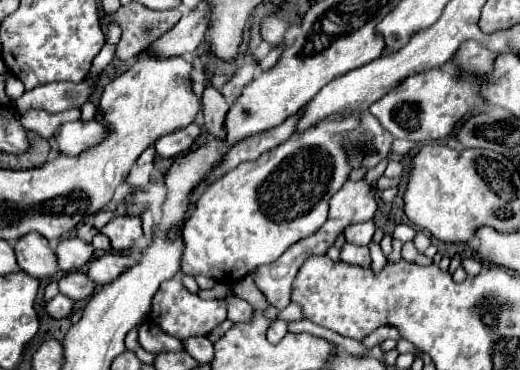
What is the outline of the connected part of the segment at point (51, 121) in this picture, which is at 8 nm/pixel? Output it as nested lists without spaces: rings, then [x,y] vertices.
[[[71,109],[71,111],[63,111],[59,115],[51,115],[47,111],[27,111],[25,115],[19,117],[21,125],[27,129],[27,131],[33,131],[37,133],[39,137],[51,141],[55,137],[55,133],[59,131],[59,127],[63,123],[69,123],[69,121],[79,121],[81,119],[81,111],[79,109]]]

